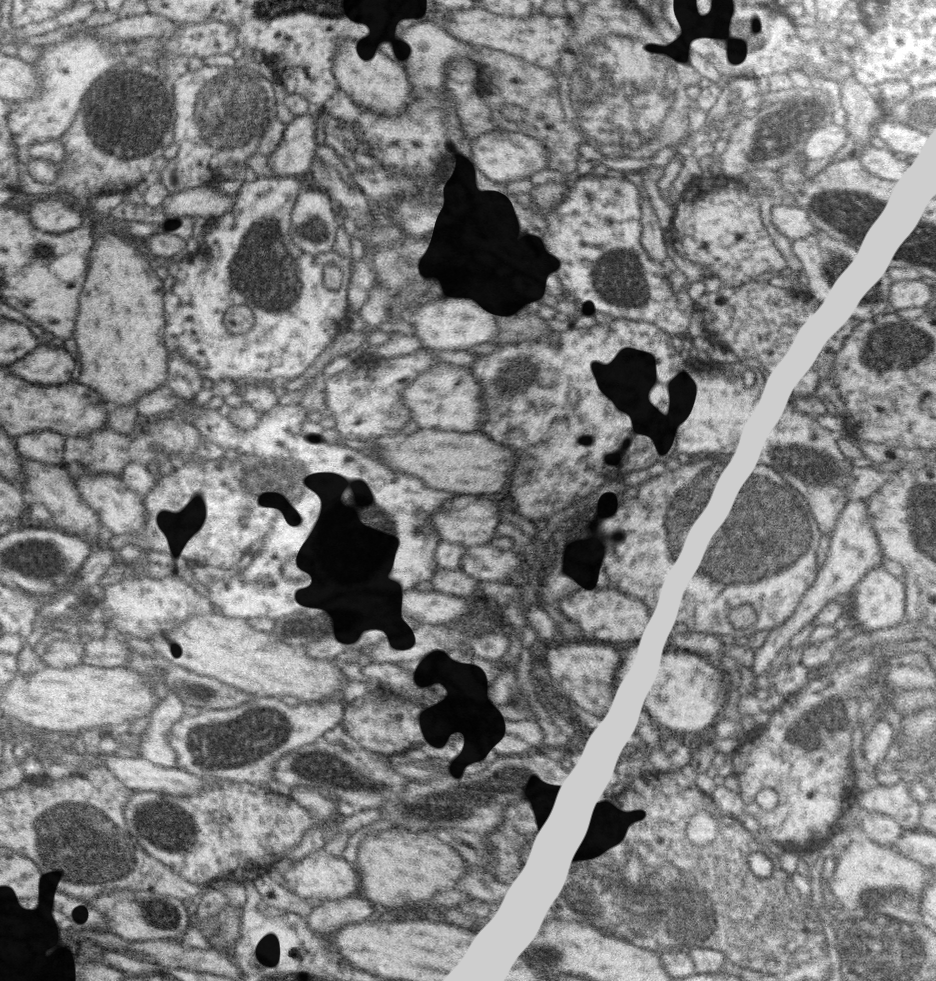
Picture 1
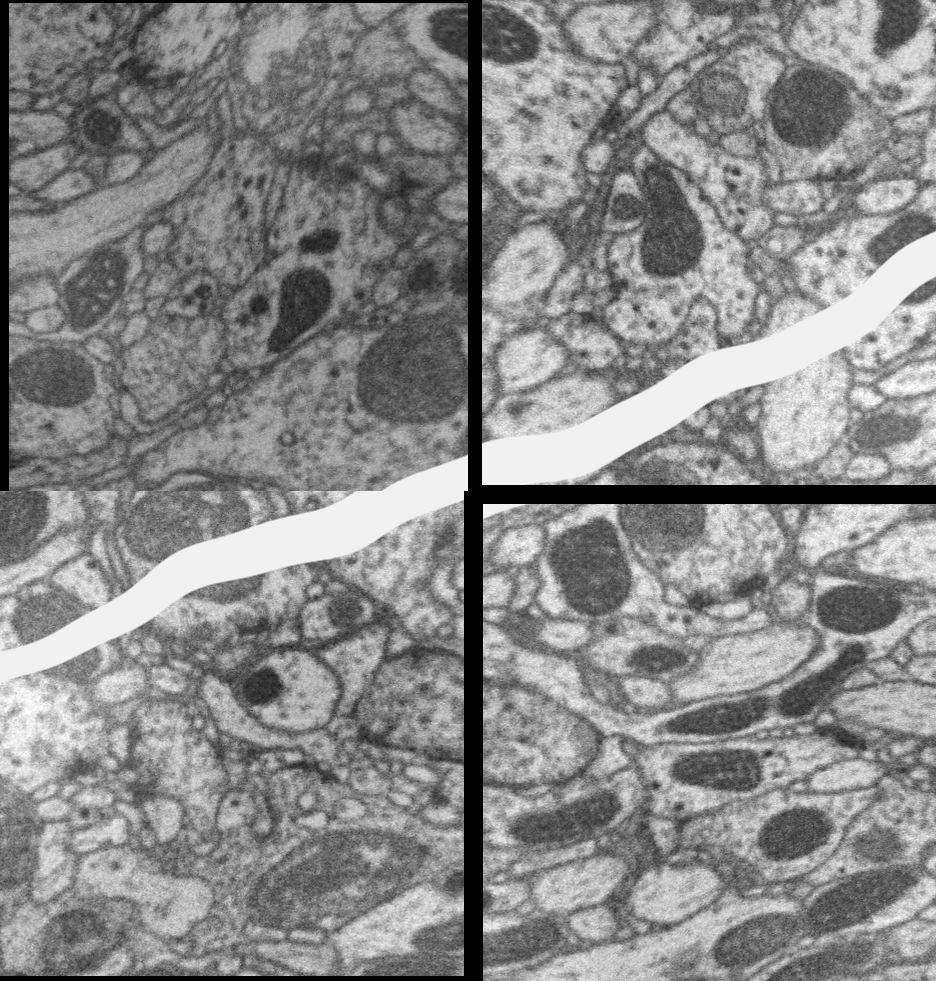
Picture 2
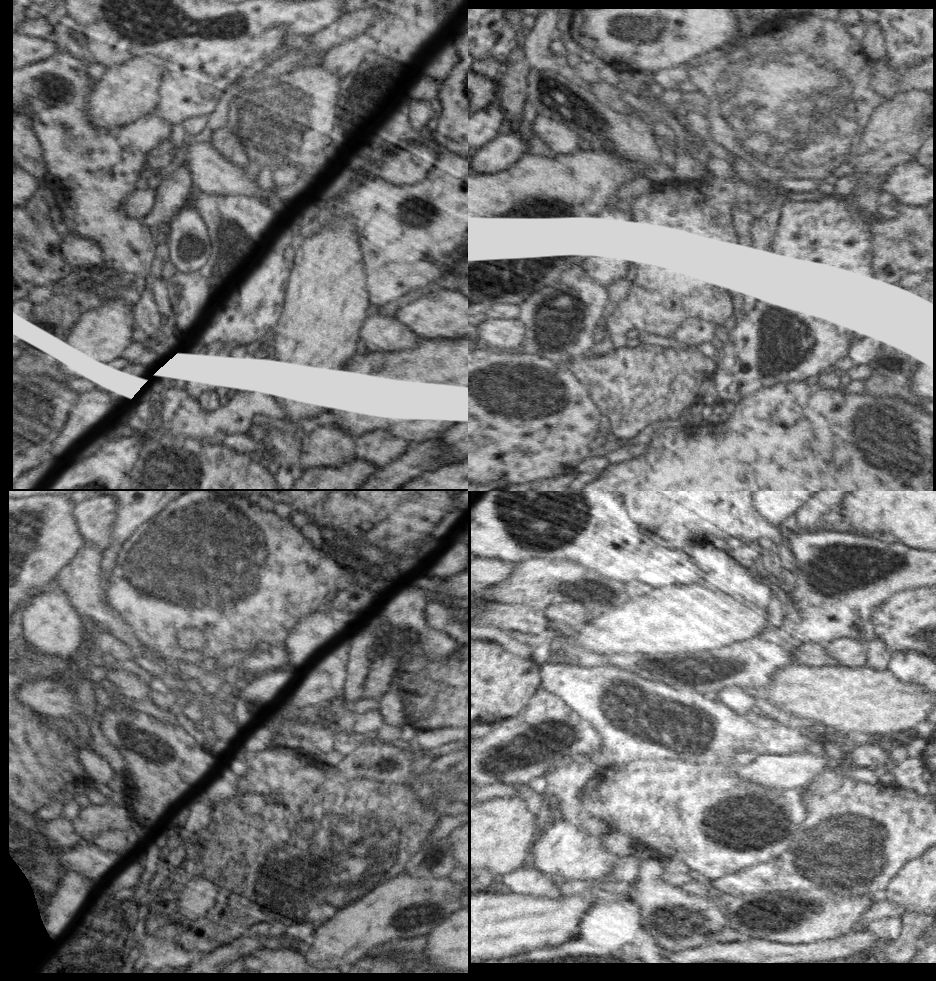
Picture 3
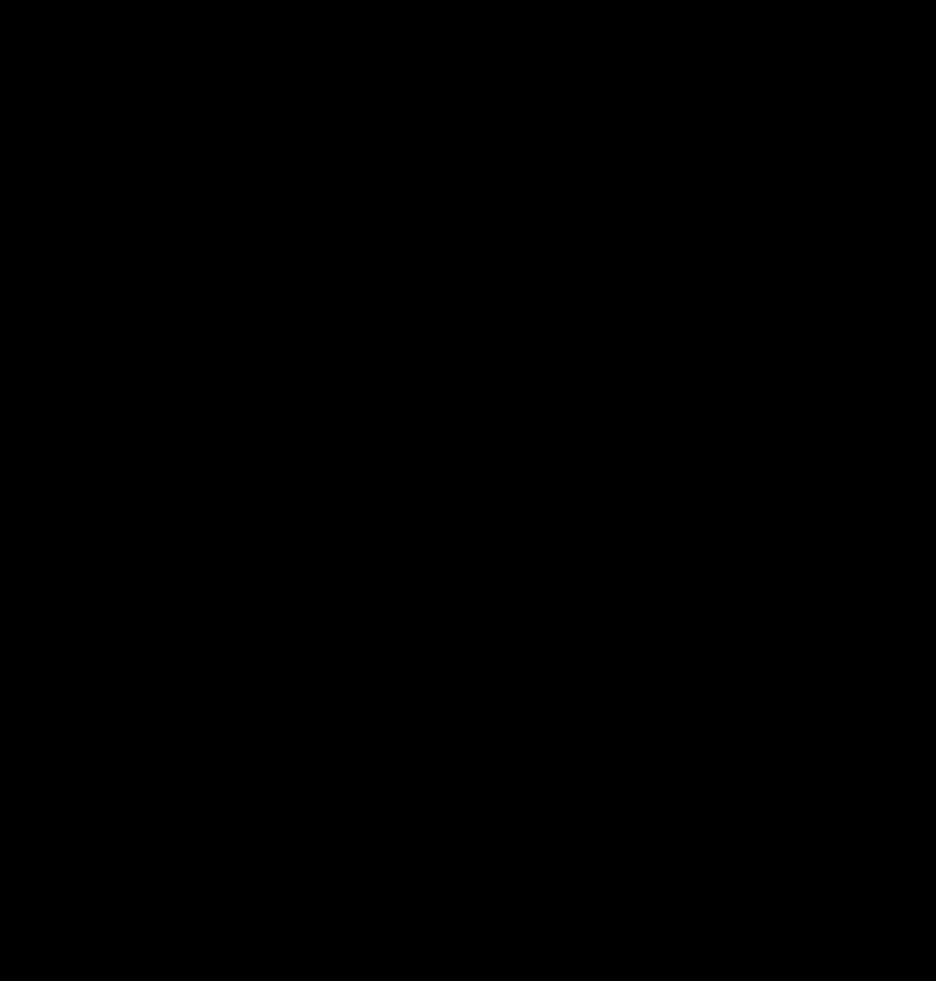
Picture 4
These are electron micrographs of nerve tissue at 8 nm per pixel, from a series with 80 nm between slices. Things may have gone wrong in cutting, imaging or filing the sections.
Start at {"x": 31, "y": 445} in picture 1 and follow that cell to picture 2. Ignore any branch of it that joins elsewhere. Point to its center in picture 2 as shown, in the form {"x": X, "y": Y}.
{"x": 864, "y": 467}

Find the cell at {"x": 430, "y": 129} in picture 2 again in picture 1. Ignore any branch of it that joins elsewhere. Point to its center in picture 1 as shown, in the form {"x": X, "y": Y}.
{"x": 504, "y": 156}

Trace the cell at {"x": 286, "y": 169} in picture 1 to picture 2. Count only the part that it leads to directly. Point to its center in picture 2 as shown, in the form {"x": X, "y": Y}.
{"x": 735, "y": 187}

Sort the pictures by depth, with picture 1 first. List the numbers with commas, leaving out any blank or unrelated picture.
1, 3, 2

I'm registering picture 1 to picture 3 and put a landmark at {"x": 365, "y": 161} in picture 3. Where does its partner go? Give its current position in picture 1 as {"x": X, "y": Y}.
{"x": 94, "y": 207}

